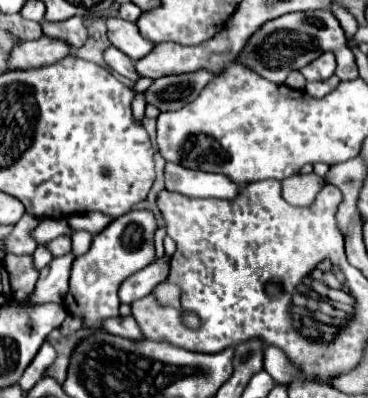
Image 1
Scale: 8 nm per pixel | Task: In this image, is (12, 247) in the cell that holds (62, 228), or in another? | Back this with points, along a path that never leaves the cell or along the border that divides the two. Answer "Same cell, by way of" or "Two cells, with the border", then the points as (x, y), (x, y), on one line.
Two cells, with the border (39, 246), (37, 245), (37, 241), (35, 241), (35, 239), (31, 237), (31, 231), (33, 231), (33, 229), (36, 229), (39, 226), (40, 220)

